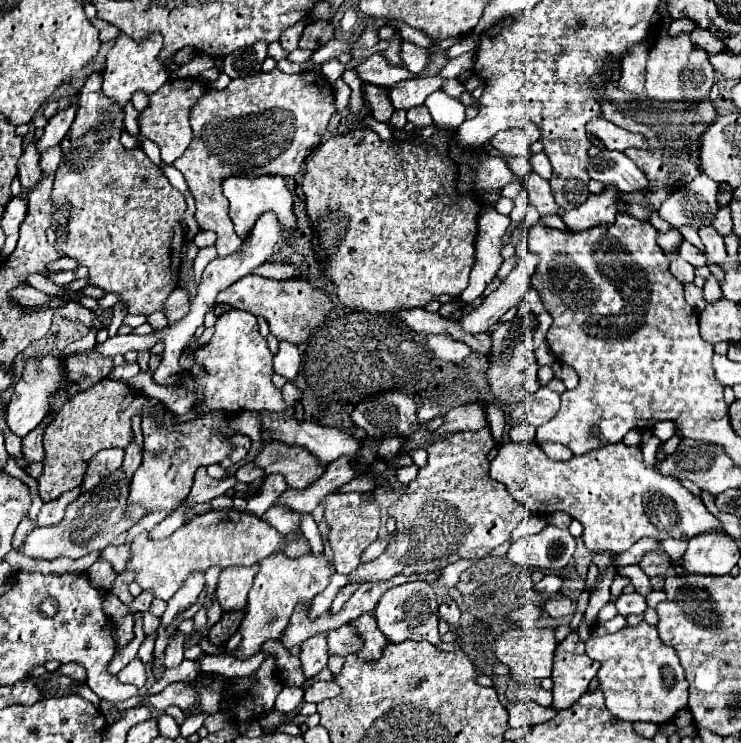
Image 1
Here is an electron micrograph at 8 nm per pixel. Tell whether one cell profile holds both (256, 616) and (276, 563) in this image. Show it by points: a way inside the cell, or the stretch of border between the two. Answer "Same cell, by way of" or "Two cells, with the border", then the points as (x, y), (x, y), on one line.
Same cell, by way of (264, 617)

